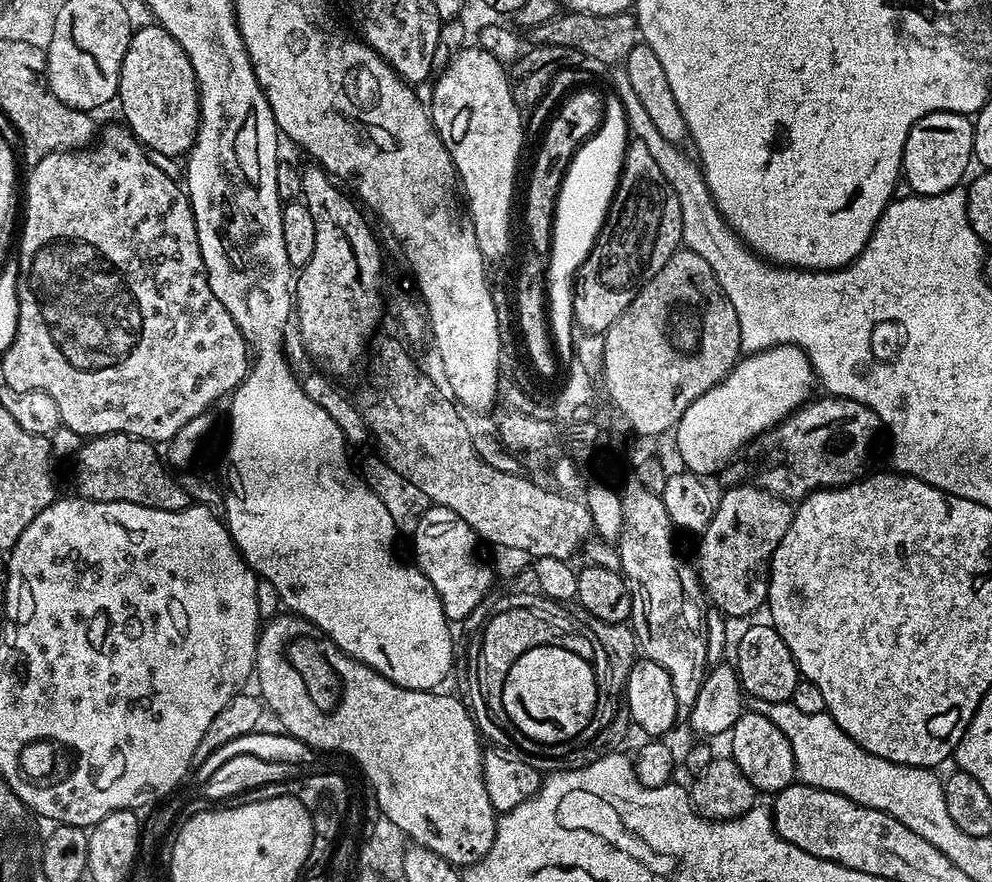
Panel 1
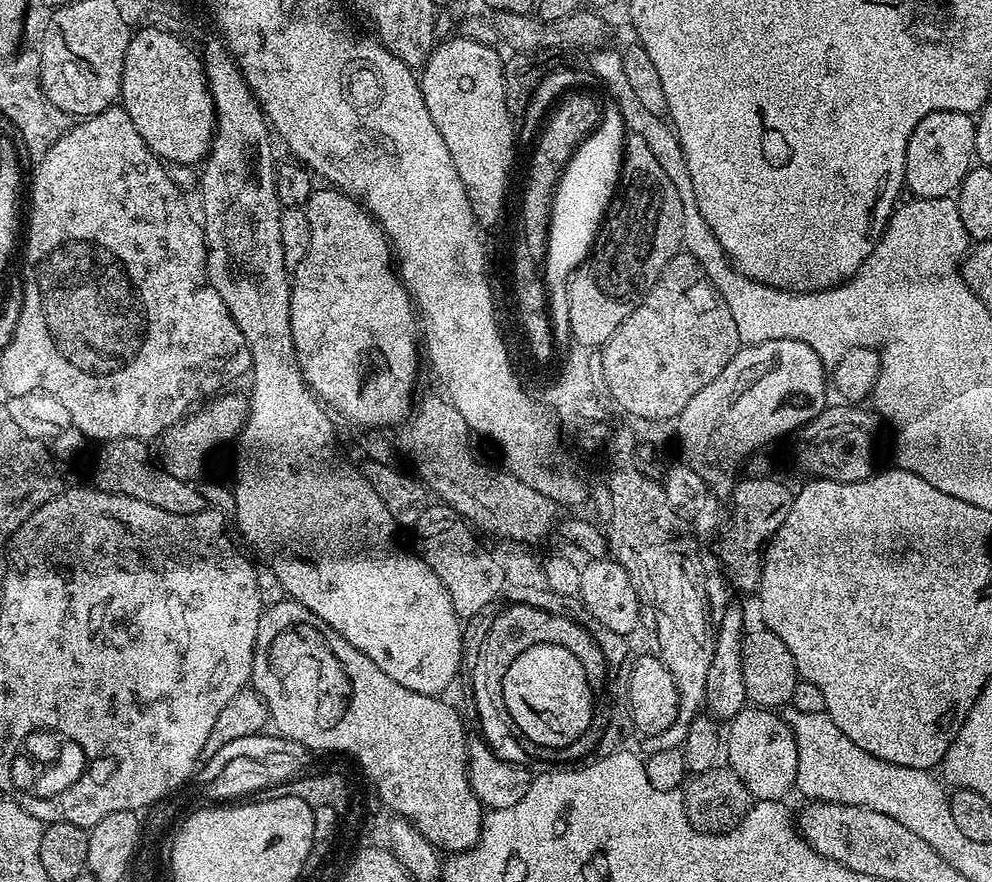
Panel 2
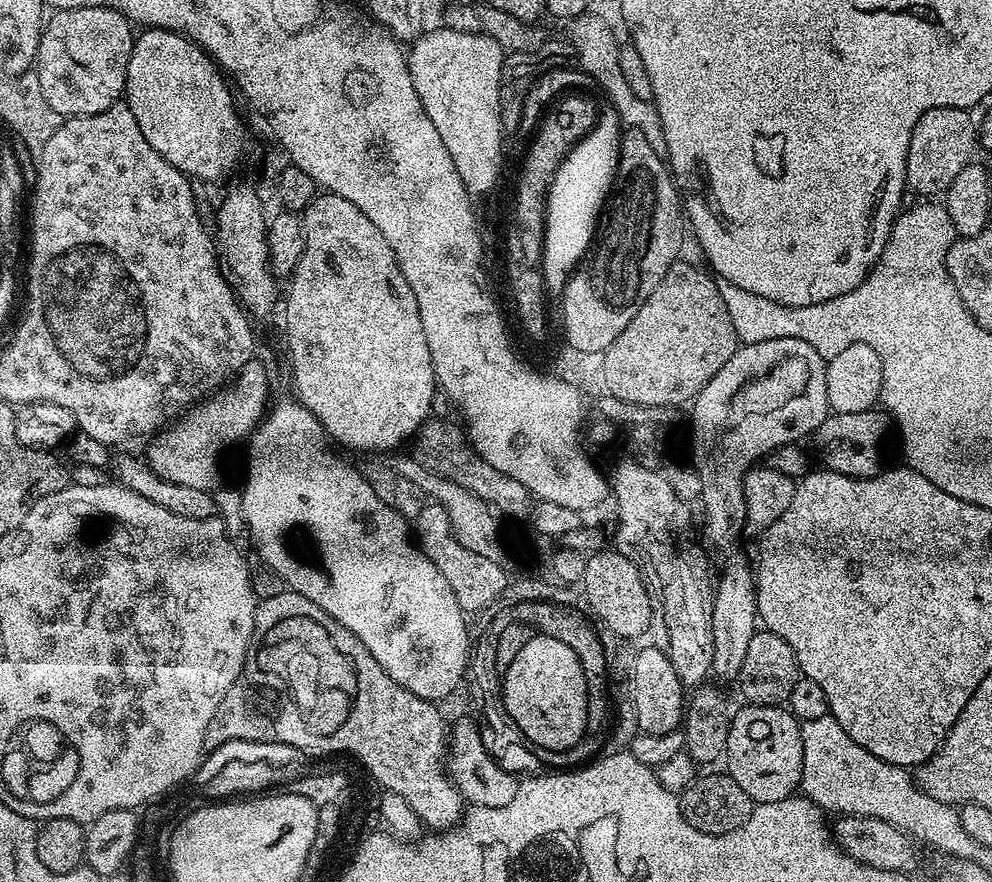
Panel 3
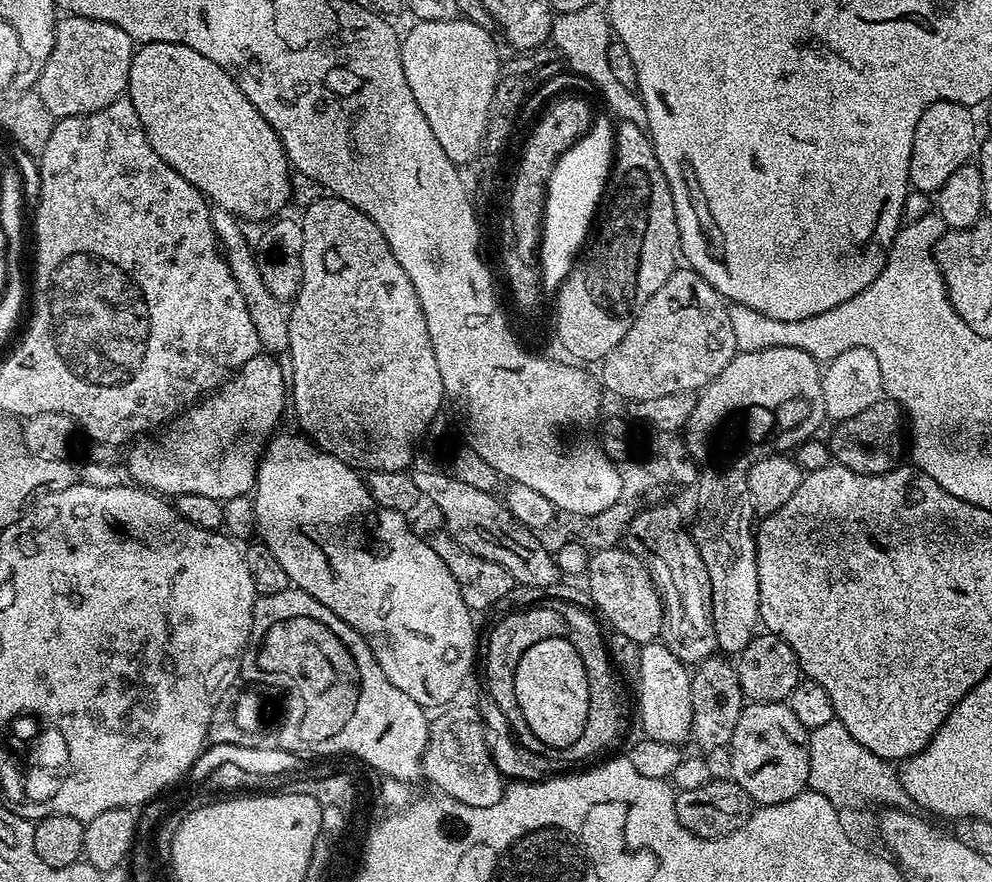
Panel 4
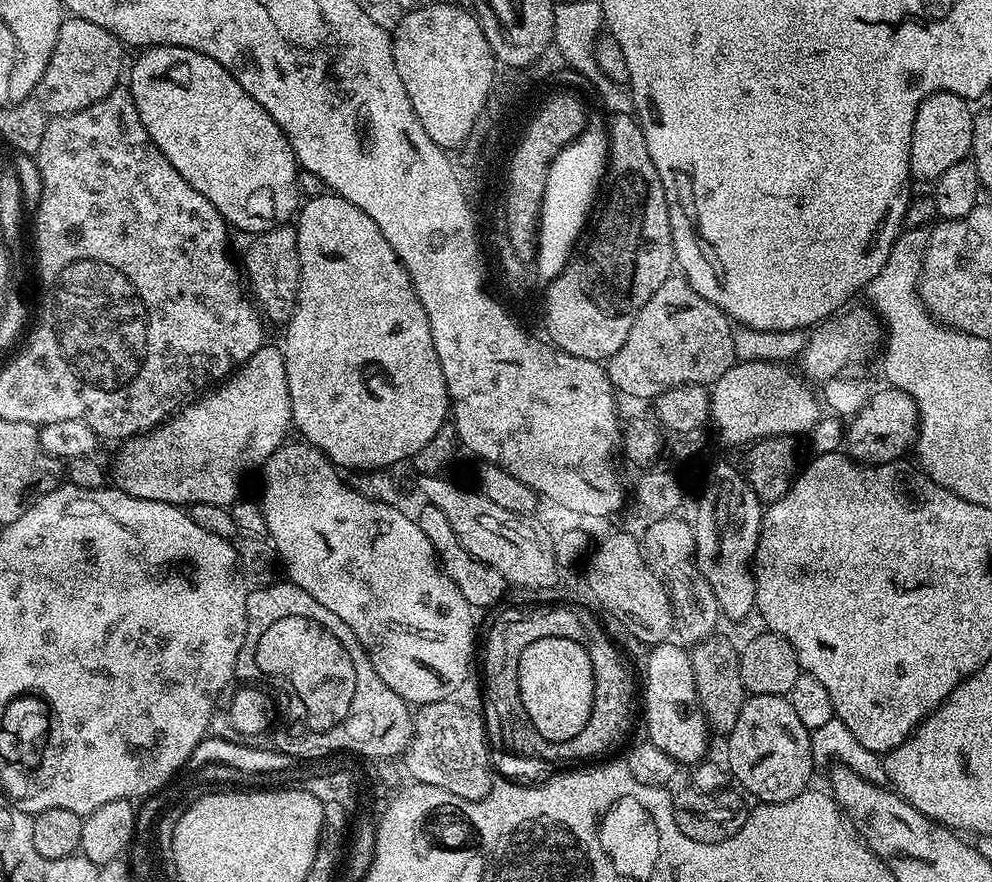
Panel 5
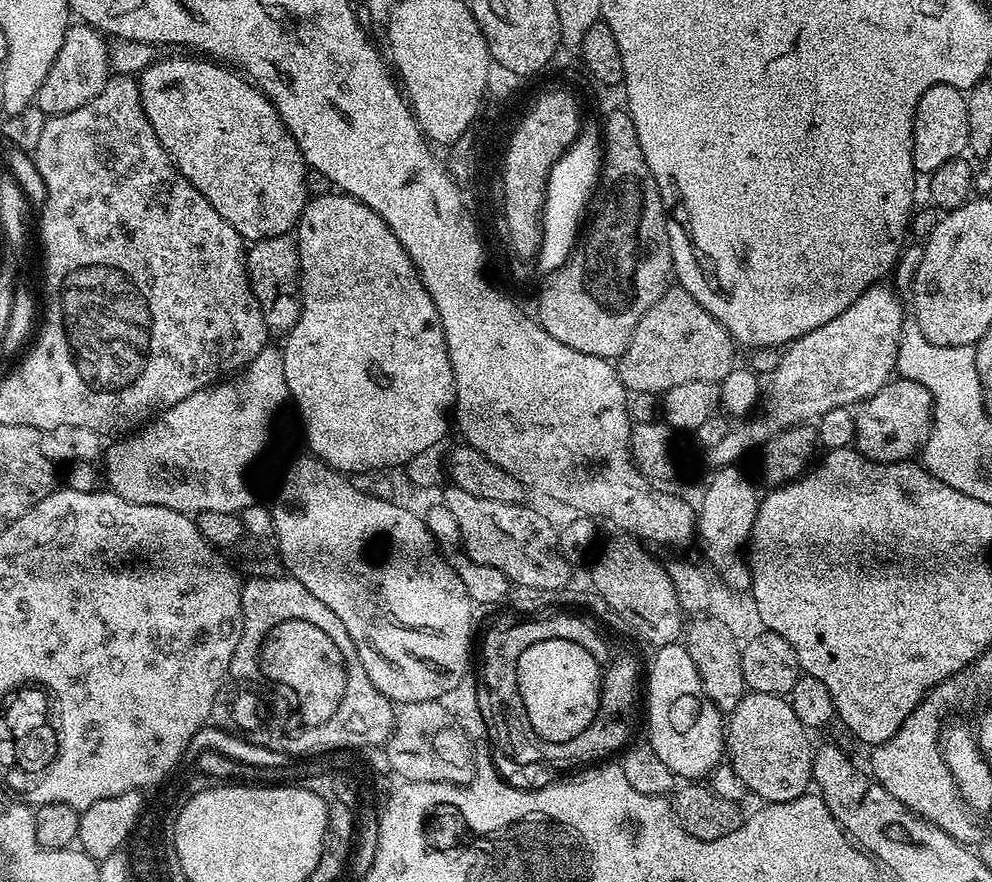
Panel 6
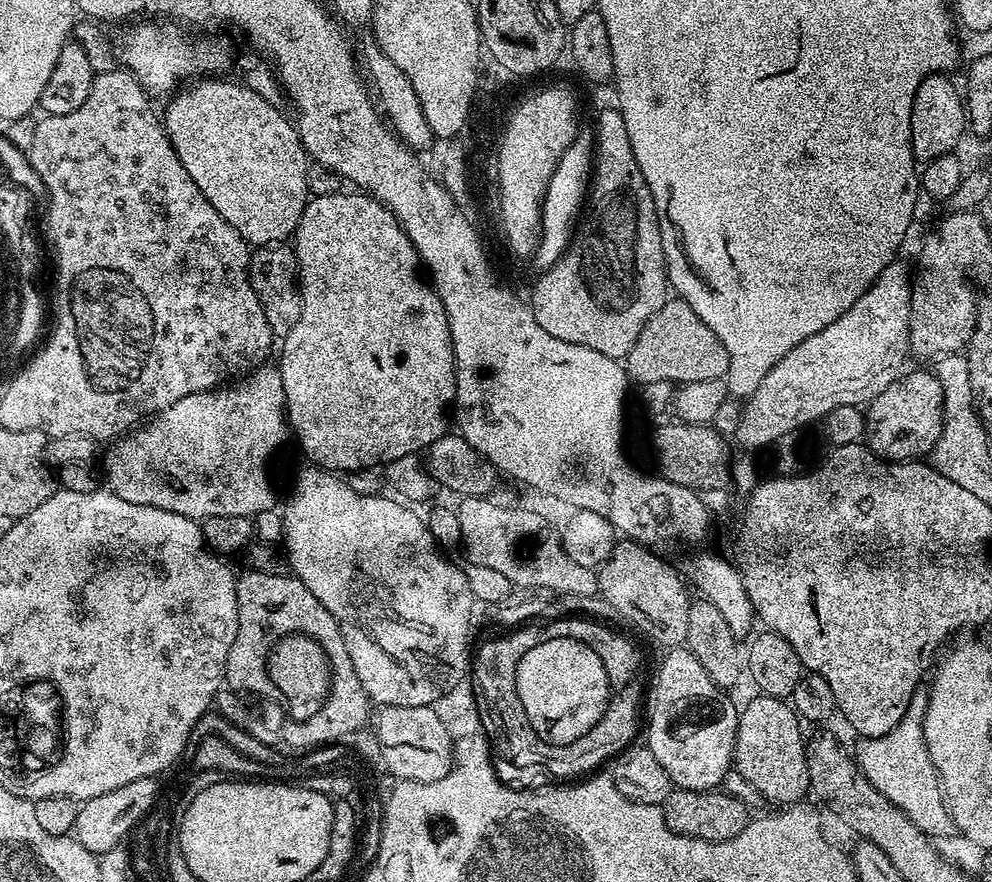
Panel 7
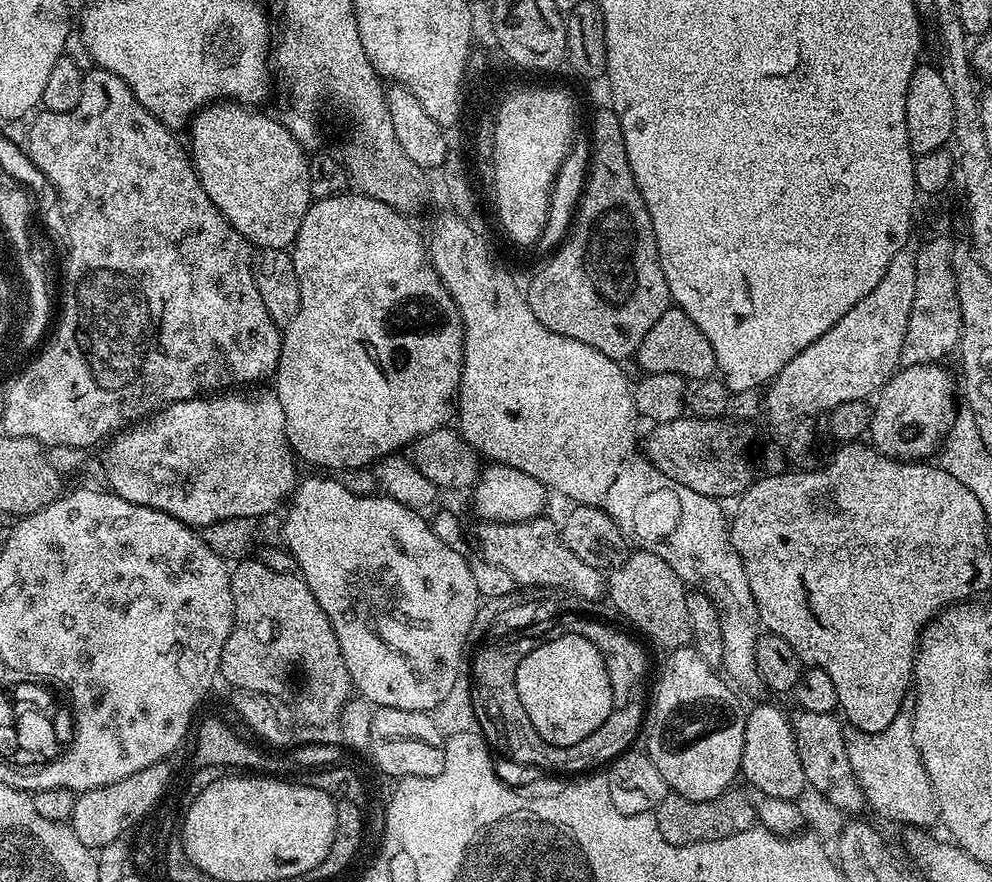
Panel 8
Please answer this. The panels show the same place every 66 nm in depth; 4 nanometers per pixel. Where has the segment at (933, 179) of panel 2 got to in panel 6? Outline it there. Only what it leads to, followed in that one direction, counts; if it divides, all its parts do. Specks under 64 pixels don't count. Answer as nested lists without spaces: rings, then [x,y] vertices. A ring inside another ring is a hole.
[[[949,84],[930,86],[930,90],[922,94],[912,127],[912,165],[917,173],[930,174],[938,170],[938,166],[965,155],[968,146],[967,109],[967,95]]]

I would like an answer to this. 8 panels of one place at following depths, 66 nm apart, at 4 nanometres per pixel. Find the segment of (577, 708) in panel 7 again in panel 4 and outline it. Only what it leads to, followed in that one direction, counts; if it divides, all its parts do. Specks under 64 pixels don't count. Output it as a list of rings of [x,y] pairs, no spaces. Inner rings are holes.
[[[562,637],[534,642],[524,651],[514,674],[514,694],[526,726],[530,726],[534,738],[541,740],[545,749],[567,748],[582,734],[589,705],[586,671],[578,650]]]

